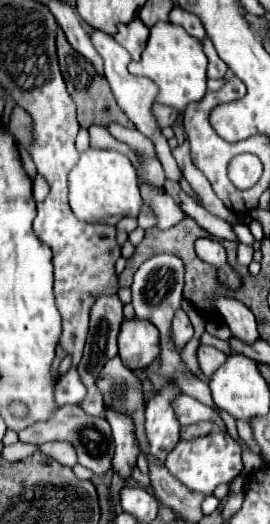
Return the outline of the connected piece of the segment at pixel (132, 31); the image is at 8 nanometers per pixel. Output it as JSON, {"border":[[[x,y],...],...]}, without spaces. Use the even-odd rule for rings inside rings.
{"border":[[[137,17],[127,25],[121,25],[121,29],[117,31],[115,39],[129,51],[133,61],[141,59],[141,53],[145,49],[145,43],[149,39],[149,29],[145,27],[145,23]]]}

